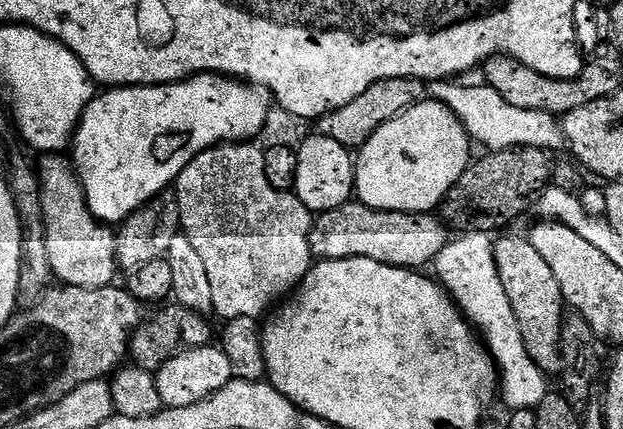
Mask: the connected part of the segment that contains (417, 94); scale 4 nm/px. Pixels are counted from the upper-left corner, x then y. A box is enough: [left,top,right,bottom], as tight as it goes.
[318,77,425,149]

